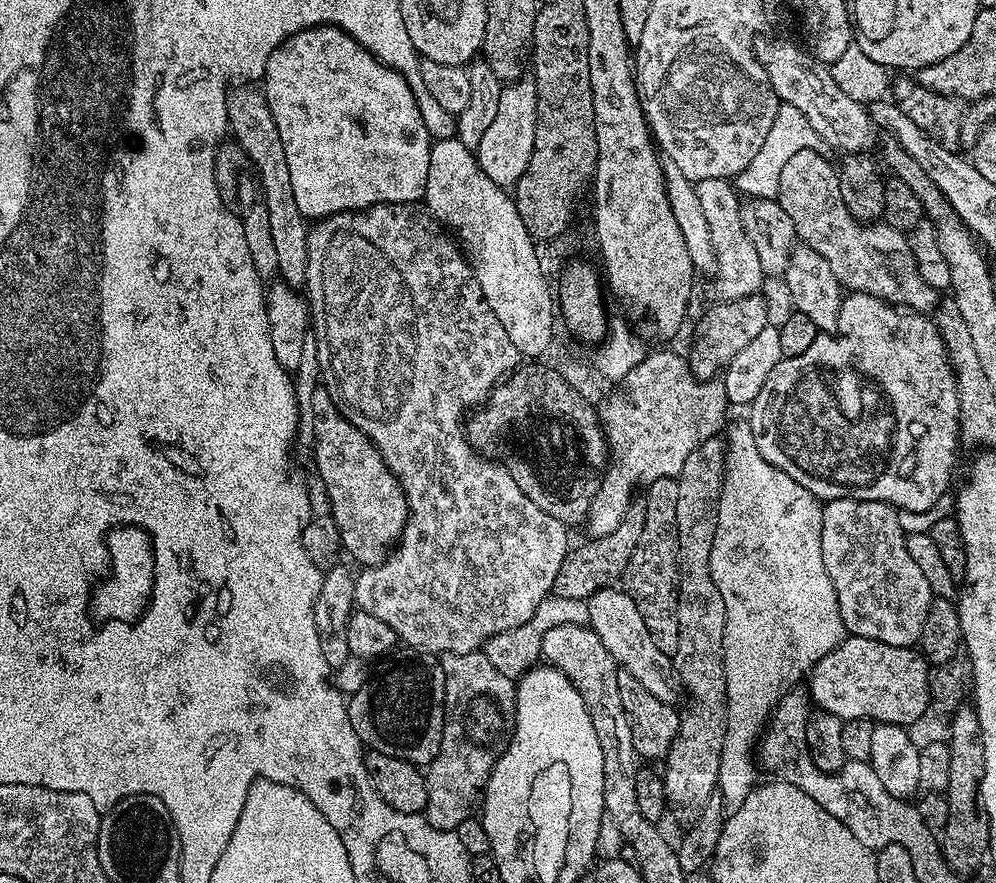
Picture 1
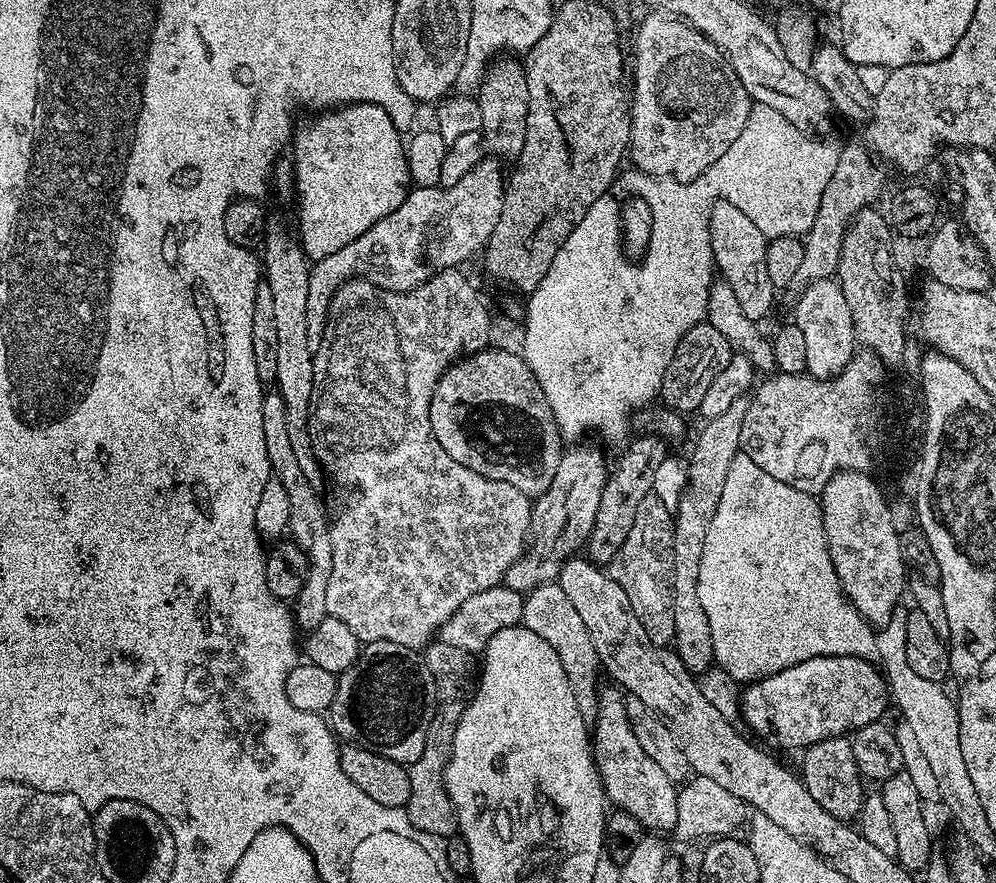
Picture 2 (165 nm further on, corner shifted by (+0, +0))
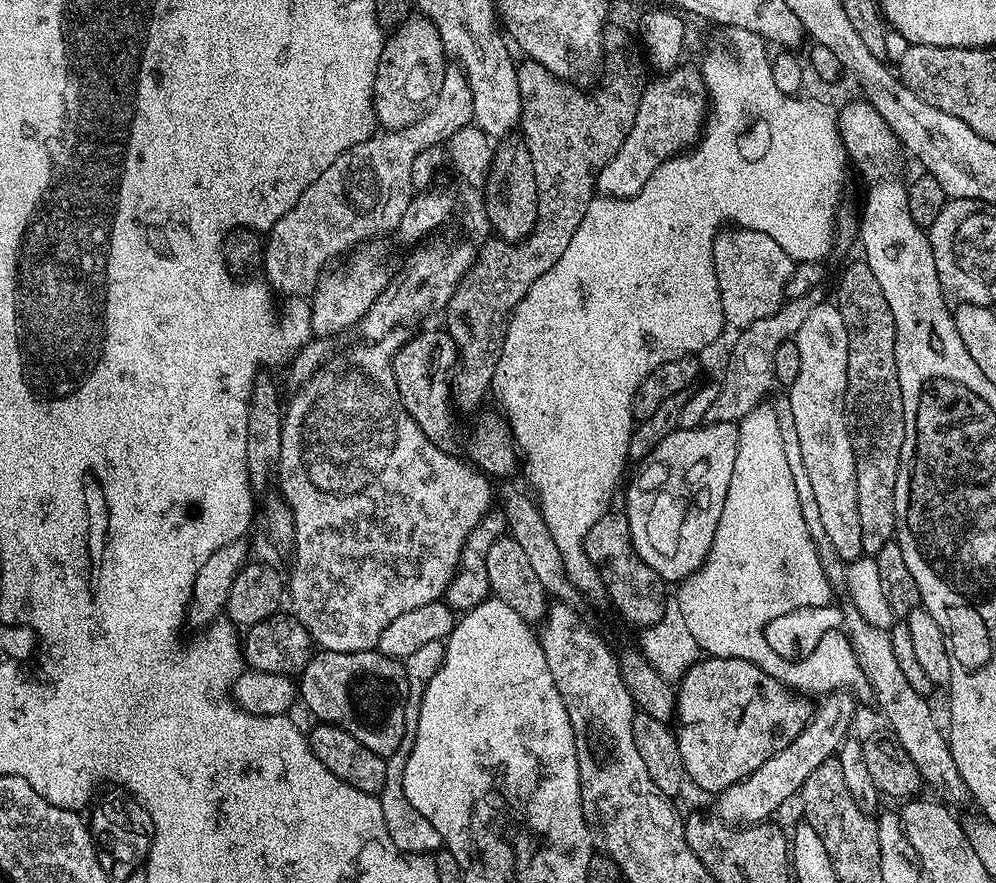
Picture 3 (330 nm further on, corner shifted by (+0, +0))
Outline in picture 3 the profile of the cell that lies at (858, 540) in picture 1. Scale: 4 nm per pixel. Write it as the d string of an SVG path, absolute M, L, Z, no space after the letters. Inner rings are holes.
M825 302L814 306L810 315L798 326L794 337L798 346L798 354L802 354L802 363L798 370L798 378L787 389L790 398L790 411L794 414L794 441L802 446L802 462L806 462L807 476L814 490L815 501L818 502L819 517L825 527L826 537L830 538L834 550L845 562L860 559L864 552L862 546L862 526L858 526L858 486L854 474L854 450L852 436L848 432L848 418L844 415L844 395L848 379L848 339L846 338L846 322L842 322L842 314L835 303Z

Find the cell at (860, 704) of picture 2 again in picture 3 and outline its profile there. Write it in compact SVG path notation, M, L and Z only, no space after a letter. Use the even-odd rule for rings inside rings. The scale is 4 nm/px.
M708 656L697 660L678 682L675 696L674 731L676 745L684 763L684 775L689 781L693 780L702 791L713 794L719 794L731 784L749 776L758 770L758 766L762 766L762 762L766 762L766 758L790 746L790 742L802 734L814 709L811 703L808 705L807 695L788 688L742 658Z

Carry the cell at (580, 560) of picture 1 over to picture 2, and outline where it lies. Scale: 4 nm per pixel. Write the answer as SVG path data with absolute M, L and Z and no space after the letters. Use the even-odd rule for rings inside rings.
M633 435L623 445L624 453L621 454L616 468L614 464L608 473L608 481L598 498L598 514L594 518L594 530L586 545L587 559L597 566L611 564L614 554L618 554L622 542L626 542L626 534L630 534L630 526L634 526L634 514L638 514L638 502L642 502L642 498L650 495L658 466L662 466L662 462L669 459L670 452L664 445L667 443L659 435L651 435L636 437Z

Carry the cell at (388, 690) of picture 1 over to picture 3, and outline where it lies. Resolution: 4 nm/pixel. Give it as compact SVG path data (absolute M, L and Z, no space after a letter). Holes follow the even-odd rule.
M378 650L367 652L325 652L317 651L298 676L298 696L317 717L317 721L336 724L346 730L362 746L374 750L382 757L393 756L401 751L404 740L404 696L409 695L408 679L404 665L393 656L384 656Z

